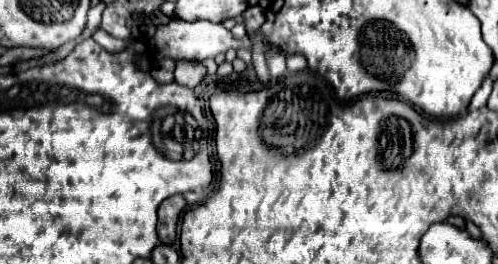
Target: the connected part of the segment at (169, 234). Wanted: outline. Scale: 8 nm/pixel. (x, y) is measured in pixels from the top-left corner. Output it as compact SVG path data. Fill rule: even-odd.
M172 195L170 199L160 203L160 207L158 207L158 239L160 239L160 243L174 245L178 217L184 209L186 209L186 199L182 195Z

